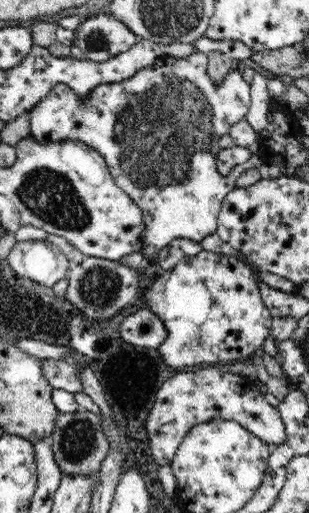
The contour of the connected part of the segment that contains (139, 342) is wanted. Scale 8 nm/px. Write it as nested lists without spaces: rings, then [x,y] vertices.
[[[148,309],[135,310],[127,314],[119,335],[131,347],[158,348],[167,336],[163,322]]]

